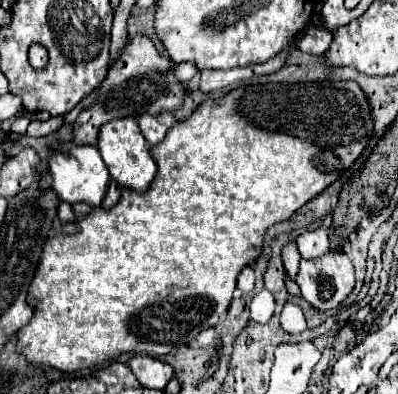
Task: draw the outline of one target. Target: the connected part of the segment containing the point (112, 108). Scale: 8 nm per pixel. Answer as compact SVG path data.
M128 35L124 53L120 53L120 57L110 65L108 75L100 85L100 97L96 97L96 101L88 109L80 111L78 119L74 121L72 143L96 145L100 127L106 125L106 121L120 117L140 119L144 113L152 113L156 117L162 113L172 113L172 109L180 109L180 101L184 101L188 87L186 83L176 79L172 67L174 61L162 57L148 35Z

